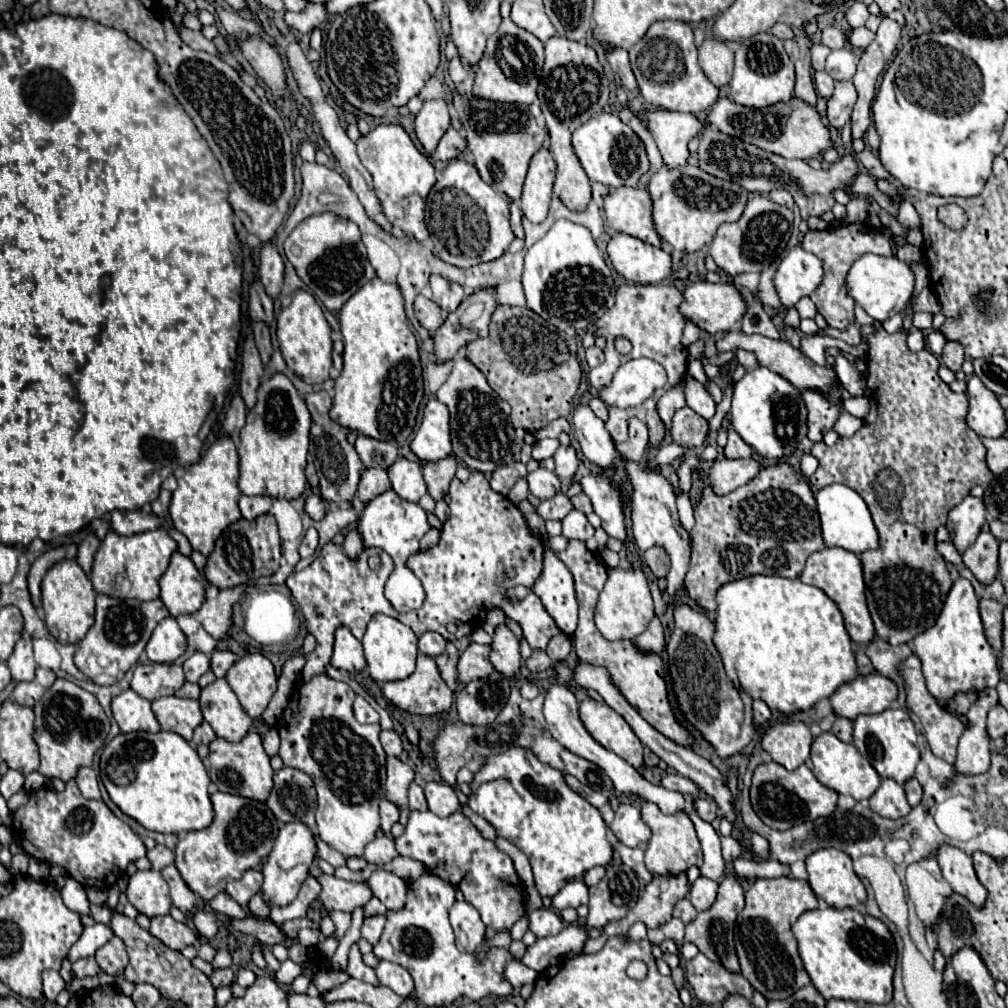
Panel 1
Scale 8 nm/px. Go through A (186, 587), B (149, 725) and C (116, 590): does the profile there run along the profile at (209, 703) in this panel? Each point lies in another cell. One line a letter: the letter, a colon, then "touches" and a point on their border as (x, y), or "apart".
A: apart
B: apart
C: apart

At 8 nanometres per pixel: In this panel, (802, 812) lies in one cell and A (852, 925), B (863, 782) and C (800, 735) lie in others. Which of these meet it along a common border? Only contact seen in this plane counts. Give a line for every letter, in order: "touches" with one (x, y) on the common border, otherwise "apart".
A: apart
B: touches (821, 782)
C: touches (788, 769)

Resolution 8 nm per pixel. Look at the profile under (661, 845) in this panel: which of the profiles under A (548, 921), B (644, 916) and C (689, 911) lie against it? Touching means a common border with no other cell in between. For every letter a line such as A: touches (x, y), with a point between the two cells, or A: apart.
A: apart
B: touches (669, 873)
C: apart

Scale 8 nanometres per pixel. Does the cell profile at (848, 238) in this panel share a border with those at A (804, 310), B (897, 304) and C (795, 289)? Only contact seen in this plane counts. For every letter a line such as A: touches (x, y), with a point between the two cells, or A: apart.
A: touches (813, 303)
B: touches (851, 266)
C: touches (821, 265)

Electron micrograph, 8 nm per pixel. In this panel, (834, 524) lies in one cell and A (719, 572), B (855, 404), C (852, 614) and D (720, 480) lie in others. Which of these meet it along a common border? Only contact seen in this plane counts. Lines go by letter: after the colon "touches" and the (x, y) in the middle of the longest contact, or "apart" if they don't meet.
A: touches (819, 518)
B: apart
C: touches (843, 549)
D: apart

